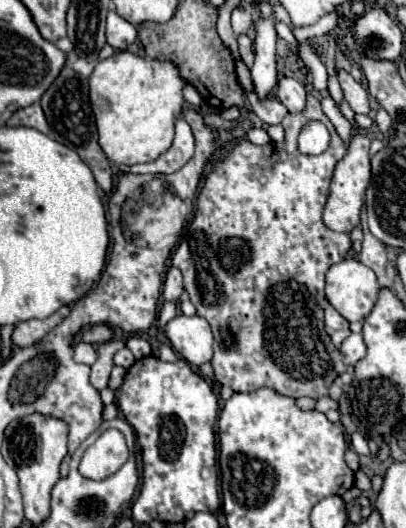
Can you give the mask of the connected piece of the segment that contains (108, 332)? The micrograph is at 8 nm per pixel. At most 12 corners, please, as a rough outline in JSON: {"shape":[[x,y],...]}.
{"shape":[[94,325],[82,333],[82,341],[102,345],[114,339],[114,329]]}

